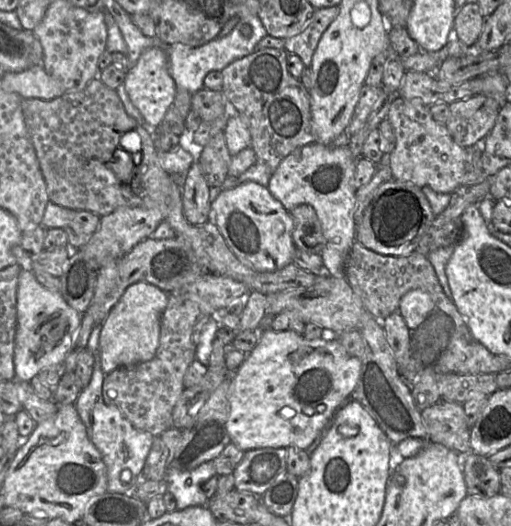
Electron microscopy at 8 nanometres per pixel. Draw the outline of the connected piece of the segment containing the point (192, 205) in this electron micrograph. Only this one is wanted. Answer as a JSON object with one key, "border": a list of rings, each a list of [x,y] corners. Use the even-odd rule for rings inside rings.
{"border":[[[194,161],[182,182],[183,212],[187,221],[195,226],[210,221],[210,191],[199,161]]]}

